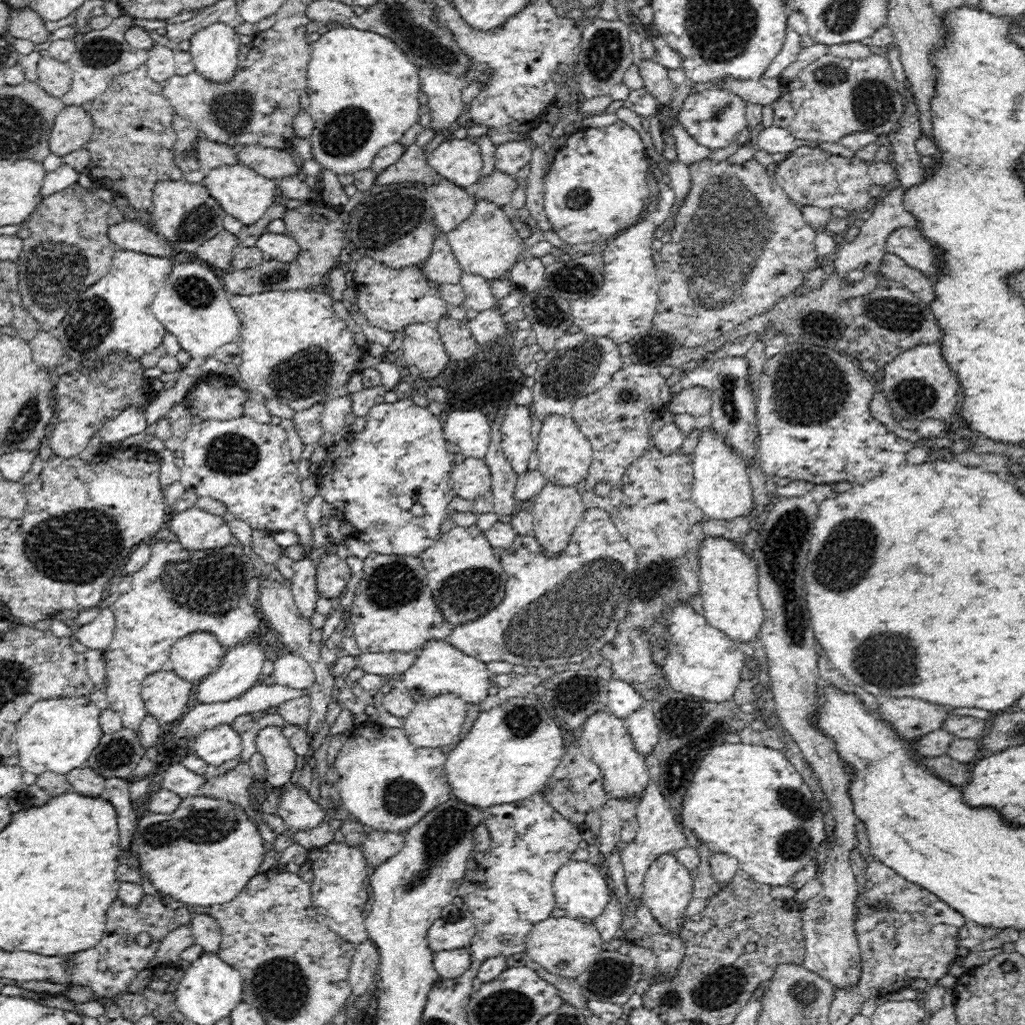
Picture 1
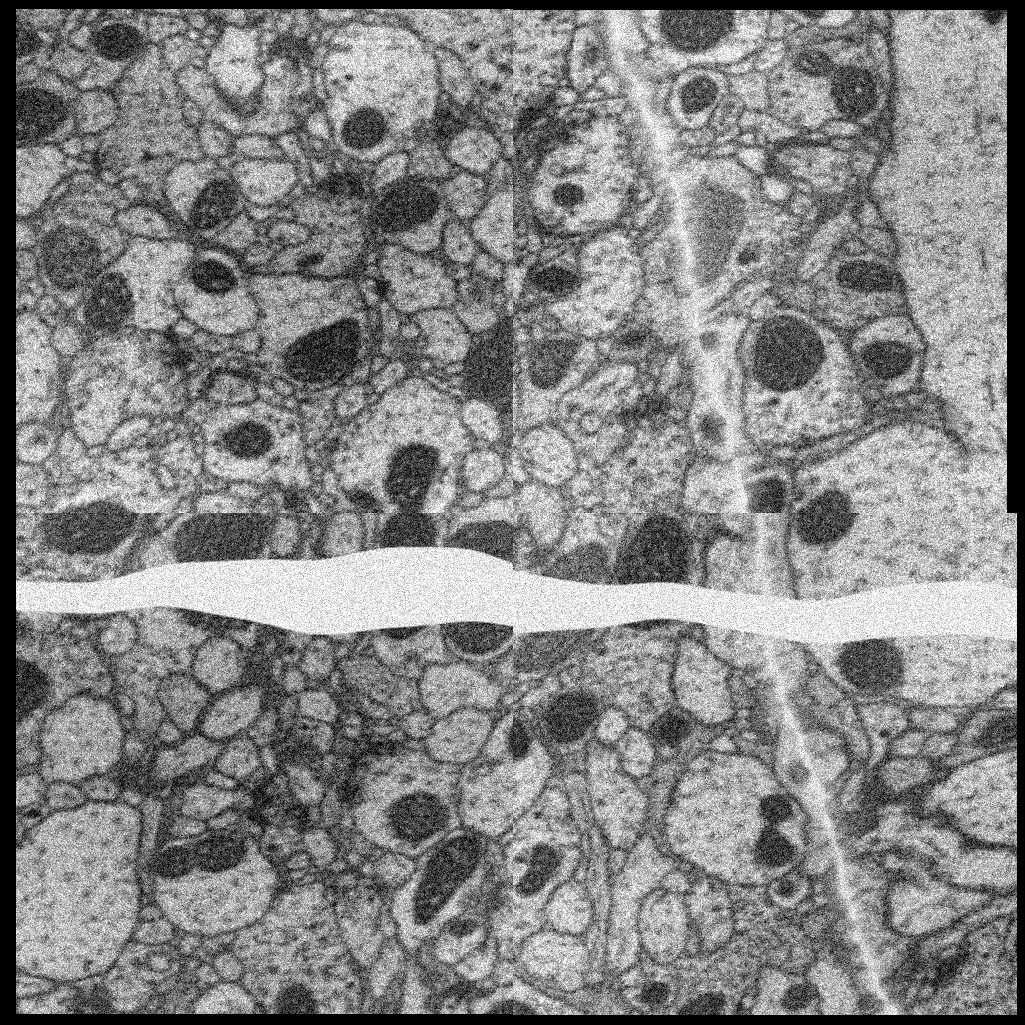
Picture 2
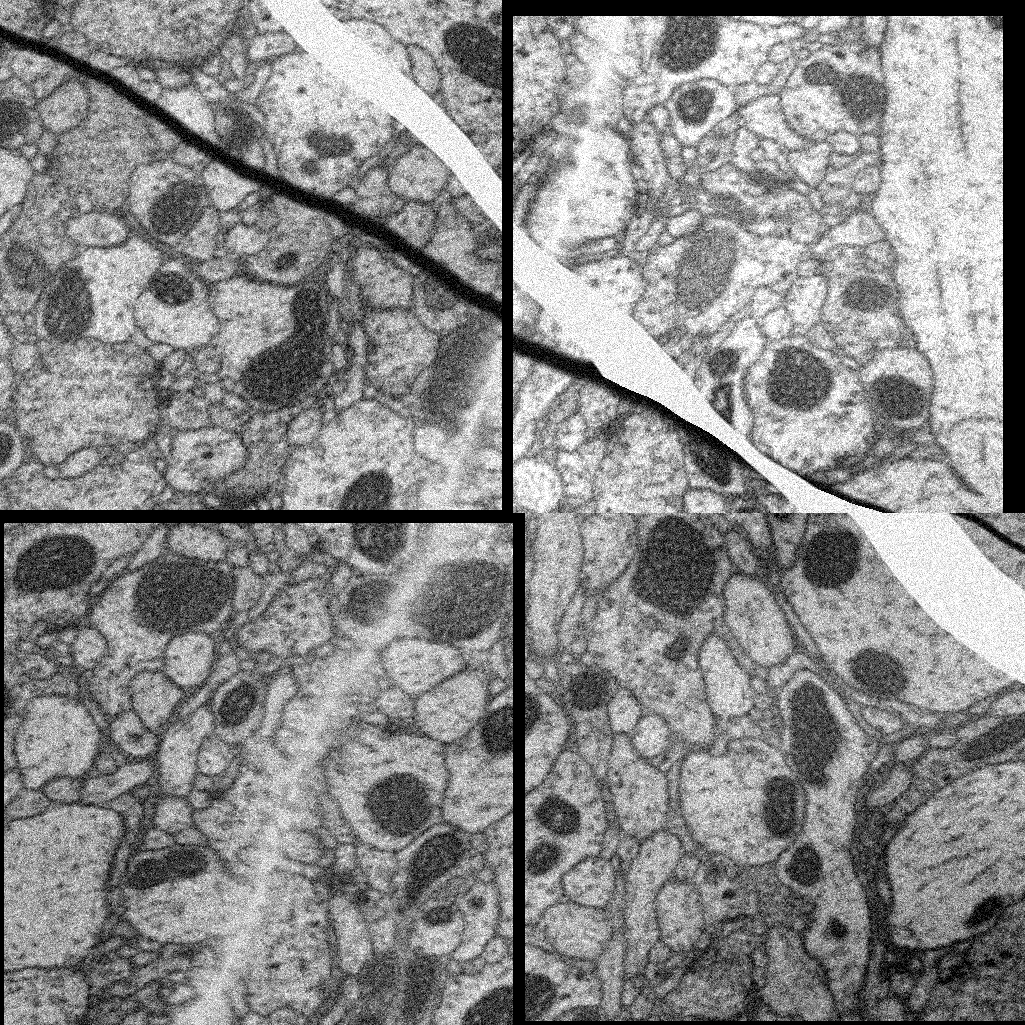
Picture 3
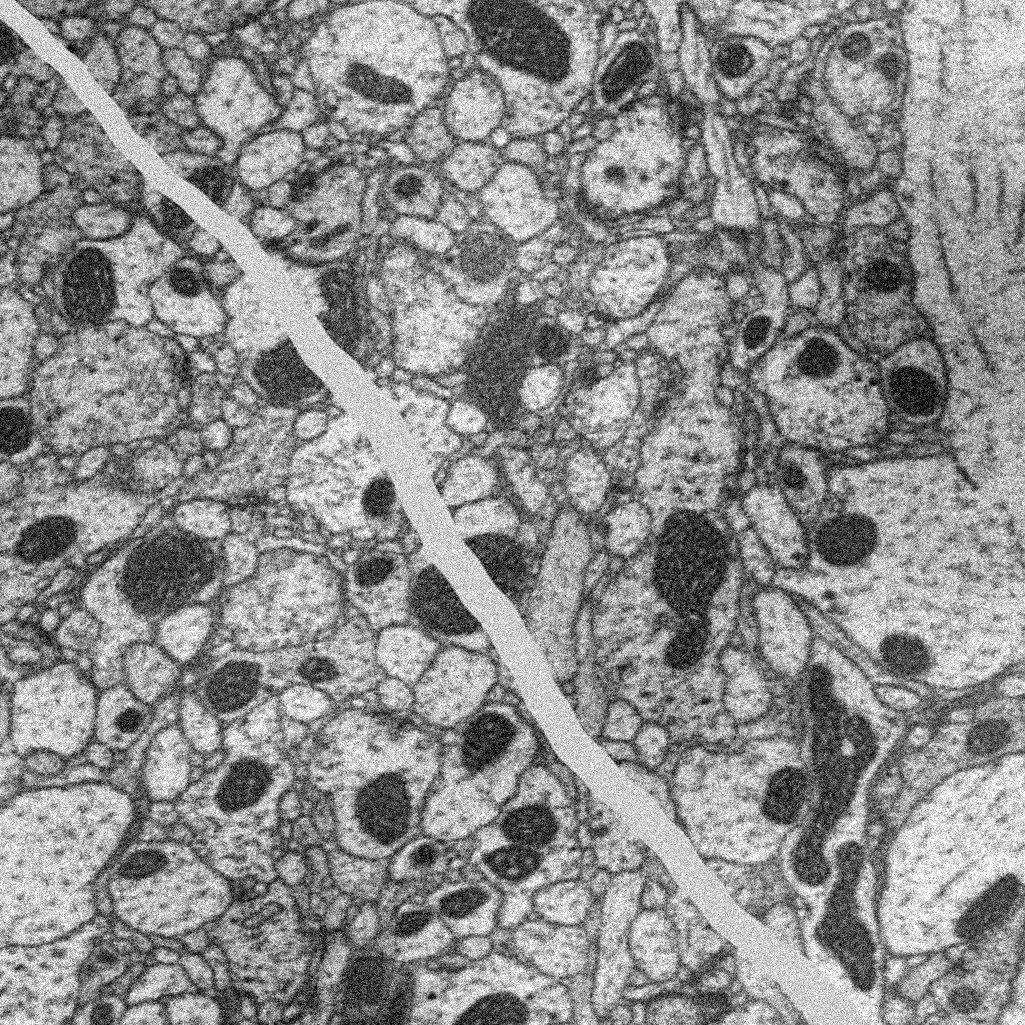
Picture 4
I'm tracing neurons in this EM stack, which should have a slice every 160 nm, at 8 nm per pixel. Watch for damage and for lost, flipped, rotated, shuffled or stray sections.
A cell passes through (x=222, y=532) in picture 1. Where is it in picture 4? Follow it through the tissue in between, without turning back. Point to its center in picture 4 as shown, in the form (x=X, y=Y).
(x=210, y=519)

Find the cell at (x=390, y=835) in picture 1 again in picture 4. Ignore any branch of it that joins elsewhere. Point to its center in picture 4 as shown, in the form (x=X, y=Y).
(x=361, y=879)

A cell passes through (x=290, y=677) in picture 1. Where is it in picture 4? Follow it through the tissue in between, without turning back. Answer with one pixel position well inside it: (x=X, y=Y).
(x=303, y=702)

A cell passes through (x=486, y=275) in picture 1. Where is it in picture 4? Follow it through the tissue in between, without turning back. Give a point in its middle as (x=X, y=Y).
(x=511, y=200)

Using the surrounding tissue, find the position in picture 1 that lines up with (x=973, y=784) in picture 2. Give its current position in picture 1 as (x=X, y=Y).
(x=984, y=786)

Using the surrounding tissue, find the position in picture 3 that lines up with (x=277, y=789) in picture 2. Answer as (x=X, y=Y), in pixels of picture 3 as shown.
(x=250, y=794)

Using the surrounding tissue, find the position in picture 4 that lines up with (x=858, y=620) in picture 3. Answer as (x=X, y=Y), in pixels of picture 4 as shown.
(x=882, y=599)

